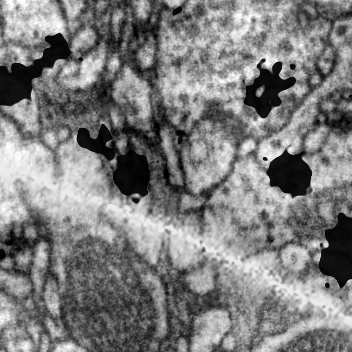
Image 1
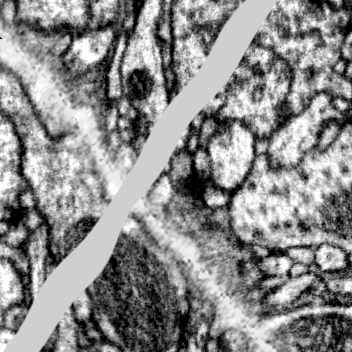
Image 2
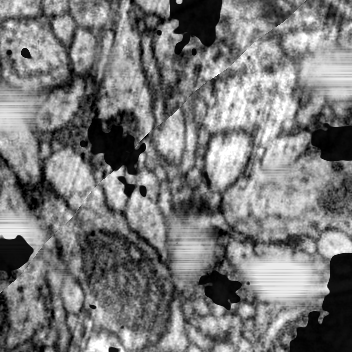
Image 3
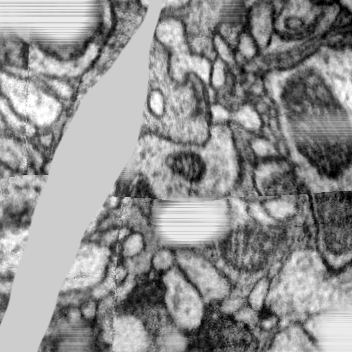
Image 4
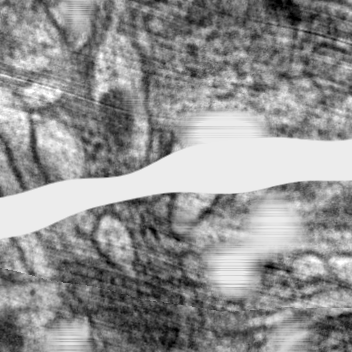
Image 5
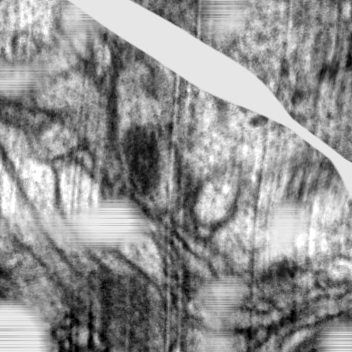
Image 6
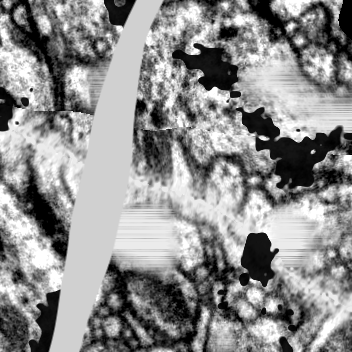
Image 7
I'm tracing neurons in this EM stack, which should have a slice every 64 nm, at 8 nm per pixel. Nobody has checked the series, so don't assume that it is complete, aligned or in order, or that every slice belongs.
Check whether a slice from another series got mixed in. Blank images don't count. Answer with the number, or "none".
4

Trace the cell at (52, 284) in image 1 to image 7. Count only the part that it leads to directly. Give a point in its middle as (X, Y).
(113, 325)

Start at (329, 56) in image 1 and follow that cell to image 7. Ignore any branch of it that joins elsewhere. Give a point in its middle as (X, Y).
(314, 22)

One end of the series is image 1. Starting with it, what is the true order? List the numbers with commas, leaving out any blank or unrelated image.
1, 2, 3, 5, 6, 7

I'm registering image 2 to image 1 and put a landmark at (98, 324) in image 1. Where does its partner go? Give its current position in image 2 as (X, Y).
(129, 325)

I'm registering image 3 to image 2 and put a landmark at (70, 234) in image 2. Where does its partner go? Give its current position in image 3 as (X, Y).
(83, 247)

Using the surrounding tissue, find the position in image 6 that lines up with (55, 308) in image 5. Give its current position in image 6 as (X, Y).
(50, 319)

